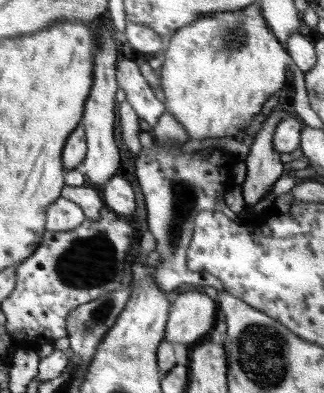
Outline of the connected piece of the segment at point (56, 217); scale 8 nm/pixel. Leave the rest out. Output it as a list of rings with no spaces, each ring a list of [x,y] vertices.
[[[62,195],[46,207],[46,231],[74,230],[84,220],[83,209]]]

